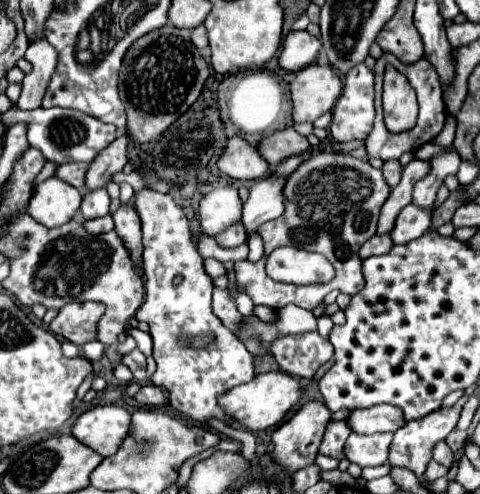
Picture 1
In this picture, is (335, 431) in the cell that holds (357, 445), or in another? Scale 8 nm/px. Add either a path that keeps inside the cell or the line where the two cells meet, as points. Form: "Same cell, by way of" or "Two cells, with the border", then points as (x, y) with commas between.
Two cells, with the border (345, 457), (343, 447), (345, 446), (346, 440), (348, 439), (348, 436), (350, 436), (351, 433)

